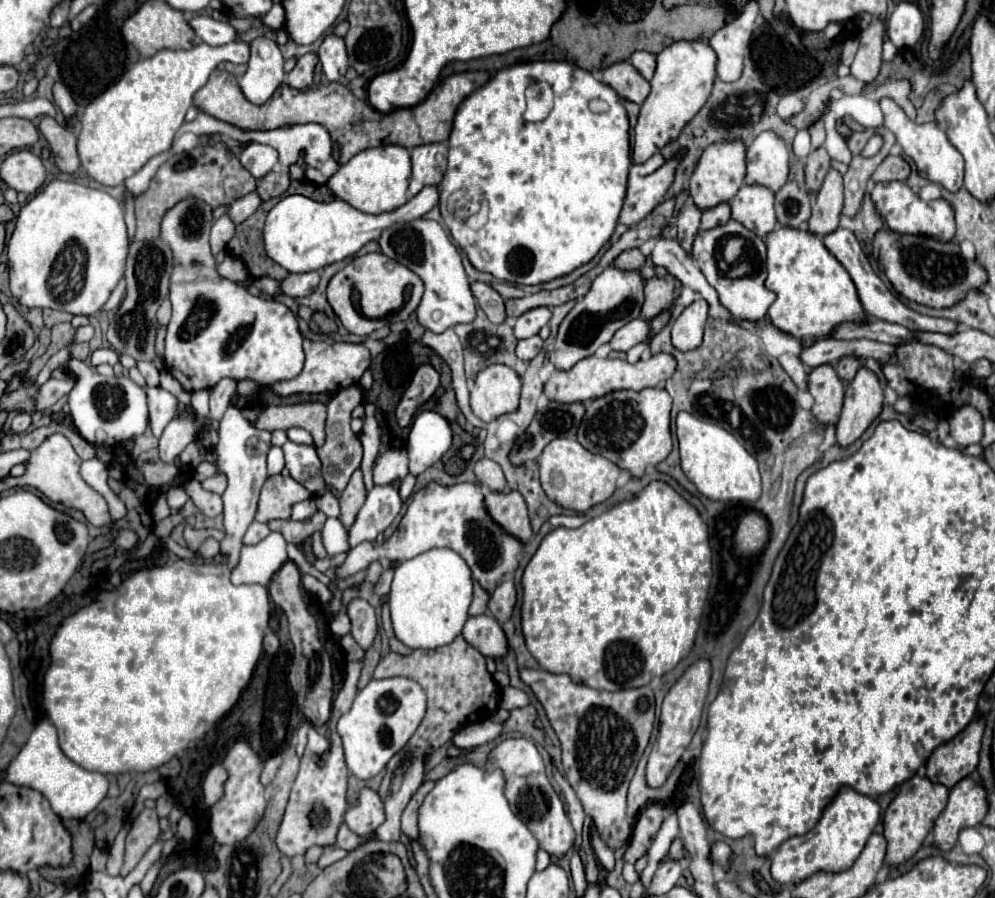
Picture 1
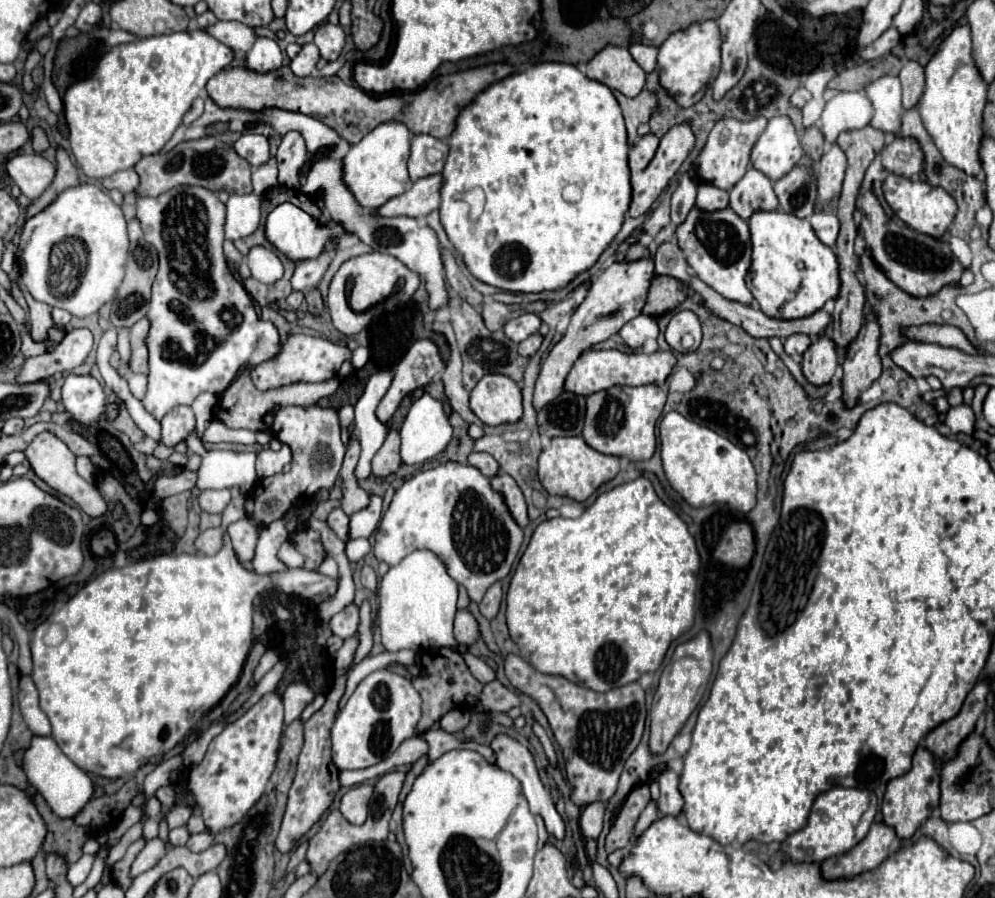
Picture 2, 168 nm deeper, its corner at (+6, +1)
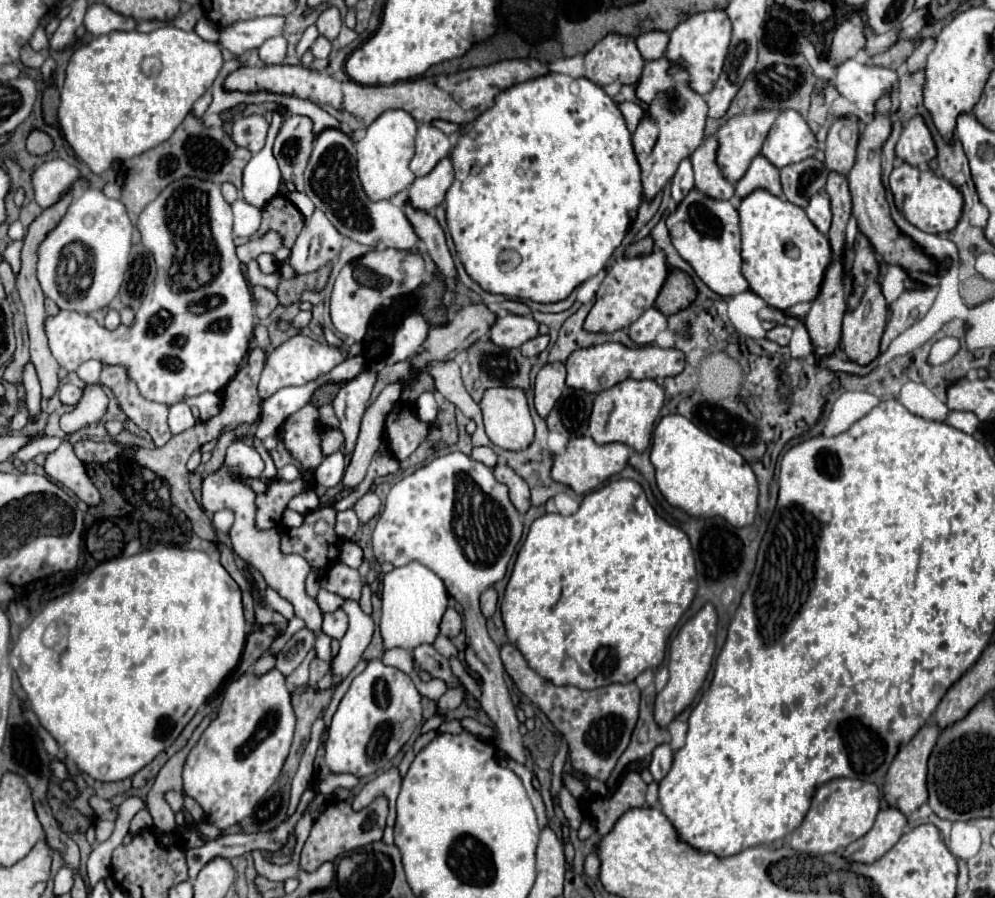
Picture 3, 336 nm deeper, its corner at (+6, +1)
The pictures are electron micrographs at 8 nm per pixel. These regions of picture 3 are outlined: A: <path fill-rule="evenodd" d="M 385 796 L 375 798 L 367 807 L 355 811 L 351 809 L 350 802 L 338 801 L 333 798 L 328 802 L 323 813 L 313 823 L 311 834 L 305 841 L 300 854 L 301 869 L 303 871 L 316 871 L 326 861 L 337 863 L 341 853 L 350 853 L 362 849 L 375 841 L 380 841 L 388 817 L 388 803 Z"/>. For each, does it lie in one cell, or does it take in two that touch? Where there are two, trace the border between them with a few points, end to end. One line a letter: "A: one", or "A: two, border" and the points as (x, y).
A: one

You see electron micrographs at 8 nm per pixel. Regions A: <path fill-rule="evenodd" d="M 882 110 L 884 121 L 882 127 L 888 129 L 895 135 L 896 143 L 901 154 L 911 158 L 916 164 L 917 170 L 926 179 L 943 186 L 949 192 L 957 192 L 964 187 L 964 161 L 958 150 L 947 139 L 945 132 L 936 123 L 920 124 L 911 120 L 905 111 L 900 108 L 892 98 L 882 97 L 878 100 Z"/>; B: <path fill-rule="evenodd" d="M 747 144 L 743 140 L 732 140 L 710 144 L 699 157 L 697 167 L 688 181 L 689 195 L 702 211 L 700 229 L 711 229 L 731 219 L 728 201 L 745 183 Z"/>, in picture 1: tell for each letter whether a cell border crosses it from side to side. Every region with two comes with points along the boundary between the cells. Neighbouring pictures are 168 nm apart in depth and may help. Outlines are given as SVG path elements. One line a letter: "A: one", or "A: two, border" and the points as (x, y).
A: one
B: one

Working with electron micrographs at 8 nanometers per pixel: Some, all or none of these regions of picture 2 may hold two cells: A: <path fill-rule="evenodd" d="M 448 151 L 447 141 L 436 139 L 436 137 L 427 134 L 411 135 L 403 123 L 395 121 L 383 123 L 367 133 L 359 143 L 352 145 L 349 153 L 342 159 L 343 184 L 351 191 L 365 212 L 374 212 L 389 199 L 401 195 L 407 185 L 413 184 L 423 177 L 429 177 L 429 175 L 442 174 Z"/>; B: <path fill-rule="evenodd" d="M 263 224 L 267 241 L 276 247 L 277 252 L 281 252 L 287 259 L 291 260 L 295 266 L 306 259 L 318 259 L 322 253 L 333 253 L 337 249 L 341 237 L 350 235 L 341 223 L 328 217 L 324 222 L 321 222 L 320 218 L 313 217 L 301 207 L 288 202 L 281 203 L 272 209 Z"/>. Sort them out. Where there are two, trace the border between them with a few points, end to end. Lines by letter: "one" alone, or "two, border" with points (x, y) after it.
A: two, border (411, 135), (409, 138), (409, 155), (407, 160), (407, 174), (410, 183)
B: one

